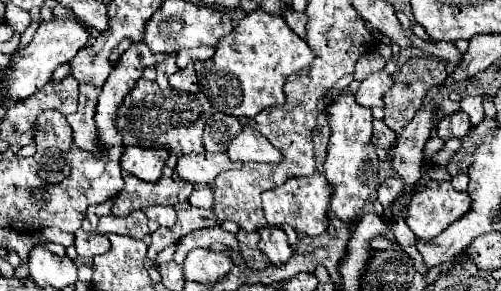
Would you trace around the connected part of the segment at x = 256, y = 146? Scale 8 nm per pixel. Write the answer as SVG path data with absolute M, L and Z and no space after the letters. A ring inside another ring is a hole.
M244 127L242 133L230 143L228 157L240 163L246 163L246 161L280 163L282 161L282 153L274 149L274 145L266 141L266 137L262 137L256 129L250 129L250 127Z

